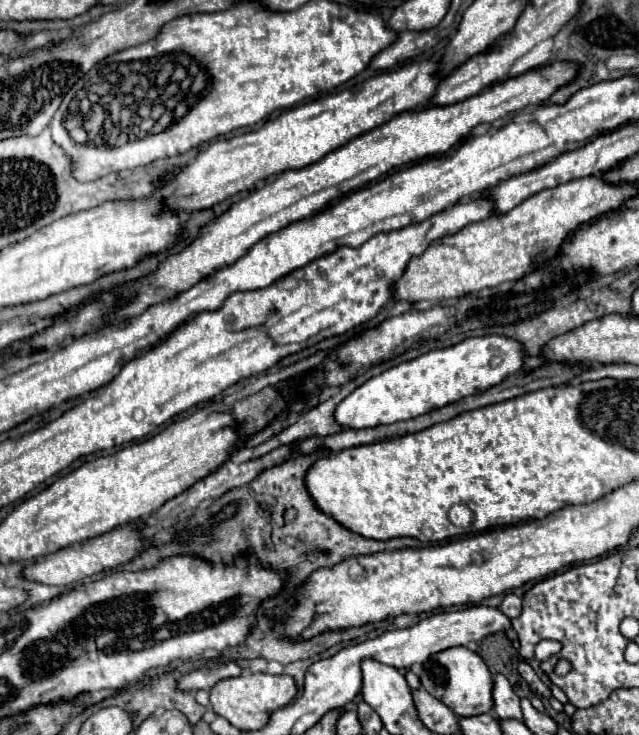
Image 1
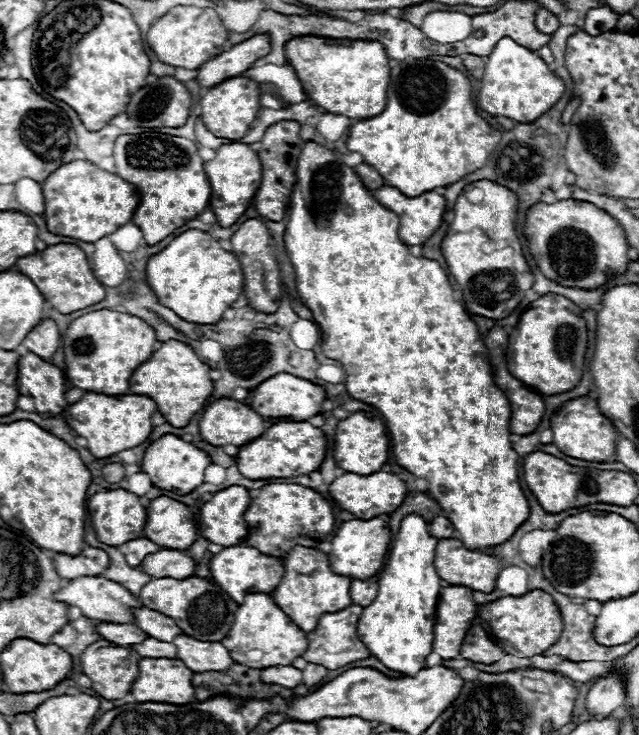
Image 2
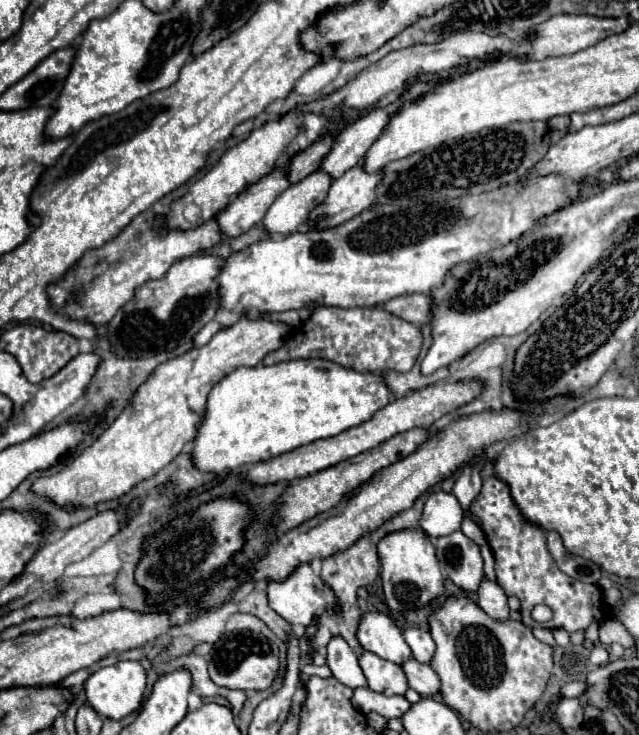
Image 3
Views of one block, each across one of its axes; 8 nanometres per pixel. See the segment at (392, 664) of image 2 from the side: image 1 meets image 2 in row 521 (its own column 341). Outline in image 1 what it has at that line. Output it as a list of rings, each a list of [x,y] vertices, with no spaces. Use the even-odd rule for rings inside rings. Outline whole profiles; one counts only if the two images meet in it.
[[[482,336],[466,338],[456,346],[432,350],[412,362],[398,364],[380,376],[370,378],[360,388],[356,388],[348,398],[336,408],[336,422],[350,428],[374,428],[380,424],[394,424],[400,420],[410,420],[420,414],[432,412],[446,404],[458,402],[464,396],[486,392],[488,388],[500,384],[510,374],[524,366],[526,352],[522,344],[506,336]]]

